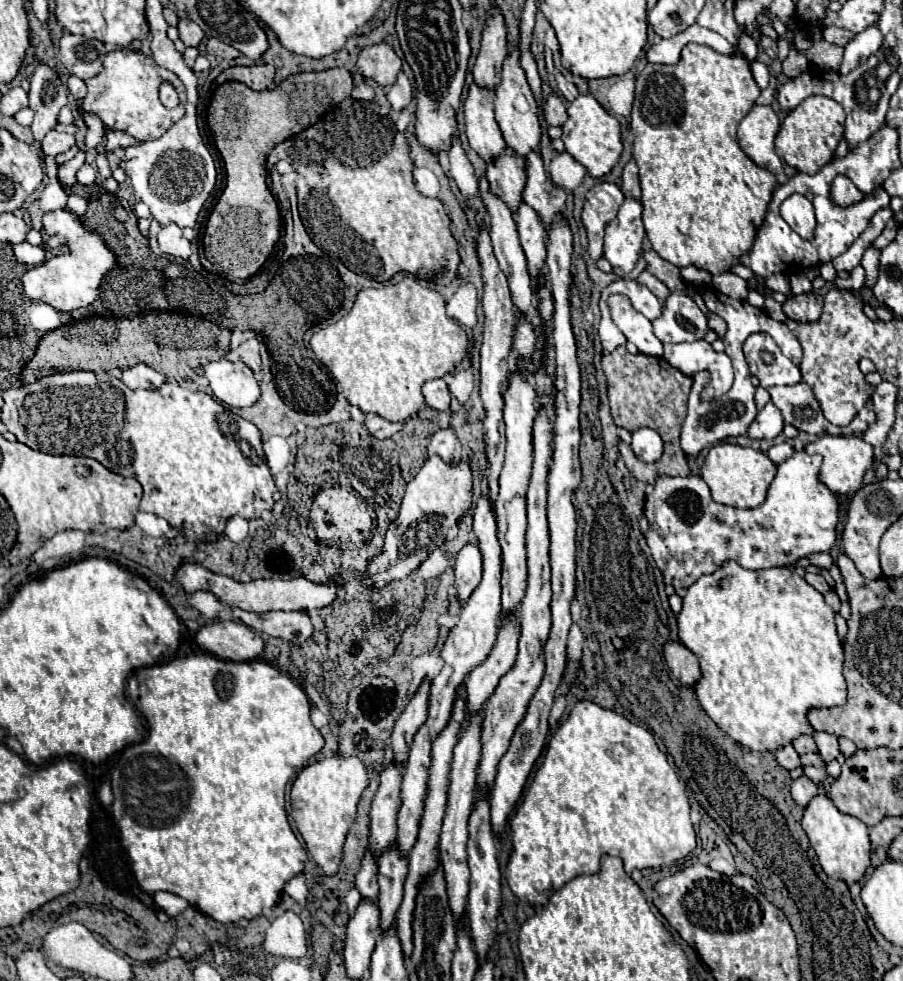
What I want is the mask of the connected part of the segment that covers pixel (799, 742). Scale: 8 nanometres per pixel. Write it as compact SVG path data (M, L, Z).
M799 736L797 740L793 740L793 746L799 754L809 754L809 752L817 752L817 746L813 742L811 736Z

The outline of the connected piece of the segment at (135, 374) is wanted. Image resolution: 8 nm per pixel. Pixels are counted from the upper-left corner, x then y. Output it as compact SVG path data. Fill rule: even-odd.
M137 364L137 366L131 366L127 370L121 370L119 380L129 390L139 390L139 388L155 390L155 388L159 388L165 382L165 376L161 376L157 370L149 368L147 364Z

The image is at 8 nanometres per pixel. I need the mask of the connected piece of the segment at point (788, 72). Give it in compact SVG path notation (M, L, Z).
M791 50L787 58L785 58L785 62L783 62L783 74L787 78L795 78L797 74L802 74L809 69L809 60L795 50Z

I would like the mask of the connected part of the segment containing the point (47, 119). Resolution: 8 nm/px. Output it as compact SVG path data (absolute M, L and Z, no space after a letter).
M37 64L31 76L29 108L35 118L31 124L35 140L43 140L49 130L57 126L57 114L67 104L67 86L61 84L57 72L45 64Z

